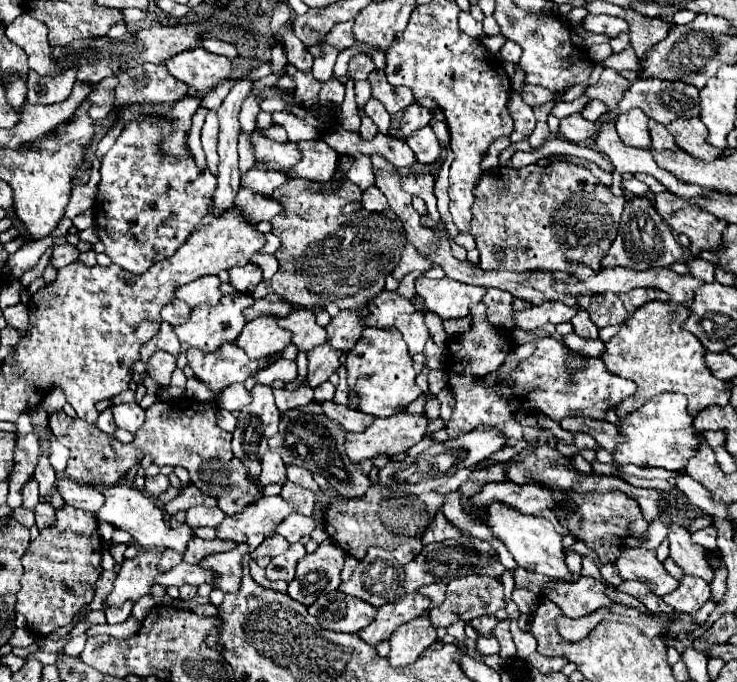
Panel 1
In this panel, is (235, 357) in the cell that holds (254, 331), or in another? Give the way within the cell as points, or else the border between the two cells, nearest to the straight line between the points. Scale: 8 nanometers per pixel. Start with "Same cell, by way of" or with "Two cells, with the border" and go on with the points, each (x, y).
Two cells, with the border (235, 341), (236, 345), (240, 346), (247, 353), (247, 356), (249, 358), (252, 358), (253, 360), (258, 360), (274, 353), (281, 353)

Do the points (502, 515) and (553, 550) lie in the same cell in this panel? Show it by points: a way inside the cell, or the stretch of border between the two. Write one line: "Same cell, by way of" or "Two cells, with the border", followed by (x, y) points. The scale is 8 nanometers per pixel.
Same cell, by way of (540, 540)

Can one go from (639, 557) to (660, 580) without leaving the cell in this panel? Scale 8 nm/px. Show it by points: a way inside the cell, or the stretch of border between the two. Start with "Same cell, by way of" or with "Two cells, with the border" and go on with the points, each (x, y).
Same cell, by way of (646, 569)

